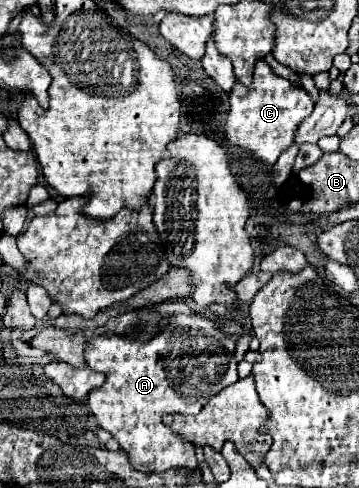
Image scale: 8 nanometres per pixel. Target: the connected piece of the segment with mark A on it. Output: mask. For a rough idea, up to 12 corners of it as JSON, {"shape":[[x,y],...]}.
{"shape":[[168,314],[148,342],[92,338],[88,406],[136,470],[196,468],[162,414],[238,380],[234,338]]}

